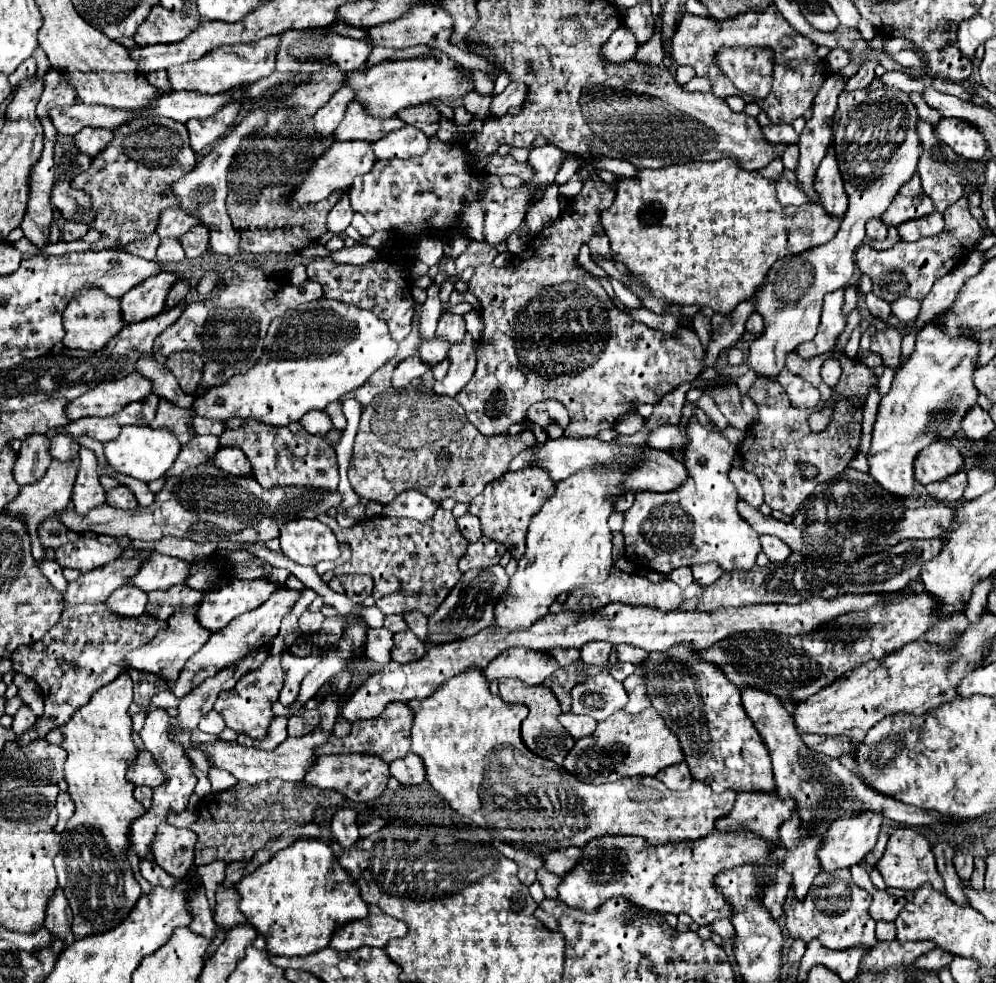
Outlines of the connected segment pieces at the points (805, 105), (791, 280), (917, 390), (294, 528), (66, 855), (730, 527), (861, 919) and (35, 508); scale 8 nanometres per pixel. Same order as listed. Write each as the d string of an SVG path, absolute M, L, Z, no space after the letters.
M769 3L761 11L745 11L737 17L723 19L723 21L713 21L705 17L697 17L691 13L685 13L679 23L677 31L673 31L671 39L671 53L667 55L673 59L677 65L691 65L697 69L697 73L711 75L715 79L715 89L713 93L717 97L727 97L727 95L737 95L737 89L719 73L719 69L713 63L713 45L717 47L729 47L729 45L769 45L775 51L775 87L769 93L769 119L771 123L793 123L797 117L805 115L817 91L821 89L821 83L827 79L827 71L823 61L817 57L817 45L795 31L783 15L777 11L775 3Z
M899 89L871 91L865 103L839 113L835 127L835 155L849 195L849 209L841 221L839 233L829 243L801 255L777 259L767 273L765 285L757 291L753 305L763 321L767 321L767 327L763 335L753 341L747 361L759 375L775 377L783 369L785 355L815 337L823 297L853 281L853 255L865 239L867 219L881 217L893 201L893 195L897 195L897 191L907 183L909 175L915 175L917 161L923 153L923 145L917 135L919 121L921 117L909 99L909 93Z
M929 323L917 333L917 347L911 353L911 357L897 369L897 375L893 379L891 391L881 399L875 429L873 429L873 441L871 449L867 453L869 461L869 475L885 489L887 493L893 493L899 499L905 499L913 491L913 459L915 455L927 447L933 441L953 437L959 431L959 423L977 403L977 389L973 385L973 371L975 371L975 361L979 357L977 343L973 341L971 335L961 335L961 337L949 337L937 327L935 323Z
M295 519L295 521L281 525L279 541L281 541L283 553L299 565L317 565L319 561L339 557L339 541L337 541L335 533L331 531L331 527L327 527L325 523L321 523L317 519Z
M121 673L117 681L101 687L97 693L91 695L85 707L79 707L69 723L61 727L63 733L61 747L67 751L65 761L65 781L69 785L69 795L75 803L75 813L66 824L66 831L61 833L61 851L55 859L55 869L59 877L59 887L65 891L69 905L73 909L73 935L85 937L101 931L113 929L121 923L137 899L141 897L141 887L135 879L131 865L125 859L127 849L127 833L133 819L145 813L143 805L133 797L135 785L127 779L129 767L133 767L137 757L137 747L131 741L131 715L129 705L133 701L133 681L129 675Z
M689 421L689 445L682 455L682 463L689 471L689 481L669 493L637 493L633 507L625 513L625 525L623 525L625 549L633 547L633 555L629 557L635 565L645 565L665 575L681 565L691 567L697 563L717 563L725 573L731 573L735 569L751 571L755 567L757 555L761 553L759 535L737 513L735 503L739 495L727 477L735 457L737 457L737 449L725 437L709 435L697 421Z
M835 881L831 885L811 887L809 895L797 903L785 903L785 927L791 937L803 939L809 943L811 939L819 939L829 949L847 949L855 945L873 947L877 943L875 937L875 919L869 917L871 895L857 887L855 883Z
M75 459L71 465L63 465L59 461L53 461L45 473L45 477L41 477L37 483L31 483L31 485L25 485L21 487L17 499L13 499L13 503L9 503L9 507L5 507L7 513L13 513L13 515L23 515L25 517L25 529L29 531L29 539L31 539L31 547L33 547L33 557L35 559L43 559L45 553L43 553L43 547L41 547L41 541L37 539L37 527L49 517L53 515L55 511L63 511L67 505L69 505L69 495L73 493L73 483L75 483L75 477L77 477L77 467L79 467L79 459Z

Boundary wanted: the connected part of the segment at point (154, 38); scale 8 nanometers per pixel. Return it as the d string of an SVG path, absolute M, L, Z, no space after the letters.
M155 5L143 25L133 35L141 45L153 43L175 43L185 39L197 27L197 19L187 13L173 13L161 5Z

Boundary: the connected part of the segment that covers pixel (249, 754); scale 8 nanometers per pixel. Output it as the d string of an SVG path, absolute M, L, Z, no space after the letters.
M329 695L322 705L319 706L319 712L321 715L320 722L317 725L317 729L309 733L309 735L303 735L303 737L287 737L277 749L273 751L259 751L259 749L247 749L247 747L241 747L237 741L219 741L219 743L201 743L201 745L195 745L195 749L201 749L209 761L211 767L215 769L225 769L229 771L231 775L235 775L237 781L245 781L249 785L257 785L261 781L269 781L269 779L283 779L283 781L301 781L303 775L309 771L309 767L313 765L315 757L313 757L313 749L319 747L321 743L327 741L333 732L333 726L337 718L339 697L337 695Z

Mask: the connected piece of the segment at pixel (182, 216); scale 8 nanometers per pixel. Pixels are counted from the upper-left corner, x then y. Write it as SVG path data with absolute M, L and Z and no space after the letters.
M169 207L161 213L161 219L157 223L157 235L161 239L165 237L173 237L179 239L187 229L191 229L193 225L197 225L199 221L191 215L187 215L185 211L181 211L179 207Z

